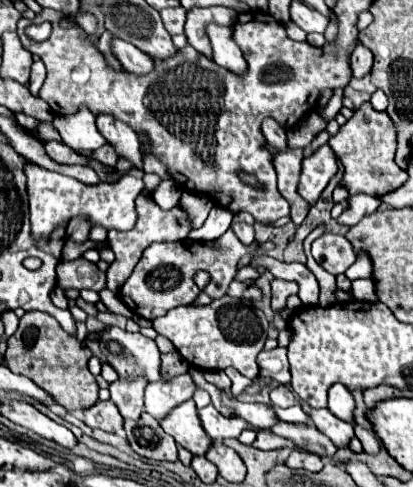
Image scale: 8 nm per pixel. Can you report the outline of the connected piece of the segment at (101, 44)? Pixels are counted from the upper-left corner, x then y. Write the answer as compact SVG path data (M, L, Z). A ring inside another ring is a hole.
M103 33L101 37L99 37L99 41L97 41L97 49L105 55L105 59L115 67L115 69L121 69L121 65L113 59L113 55L109 53L109 43L111 43L111 35L109 33Z

